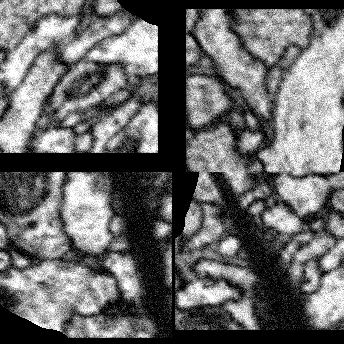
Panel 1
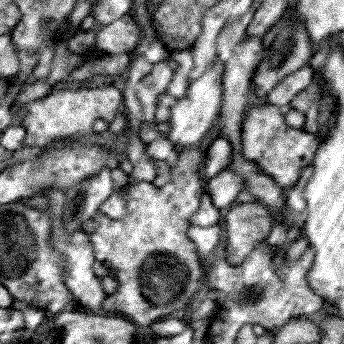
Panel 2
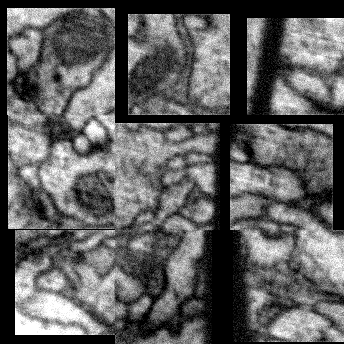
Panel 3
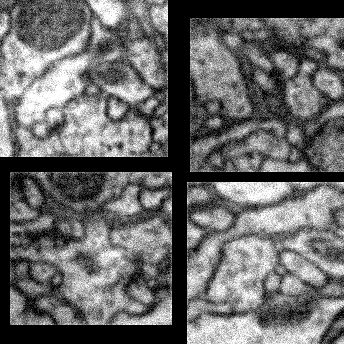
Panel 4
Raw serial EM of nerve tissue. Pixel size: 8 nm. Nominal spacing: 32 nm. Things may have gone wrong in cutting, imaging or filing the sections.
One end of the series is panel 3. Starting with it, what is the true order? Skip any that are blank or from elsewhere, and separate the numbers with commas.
3, 1, 4, 2

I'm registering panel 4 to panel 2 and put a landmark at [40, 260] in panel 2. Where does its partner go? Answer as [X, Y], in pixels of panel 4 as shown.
[45, 56]

